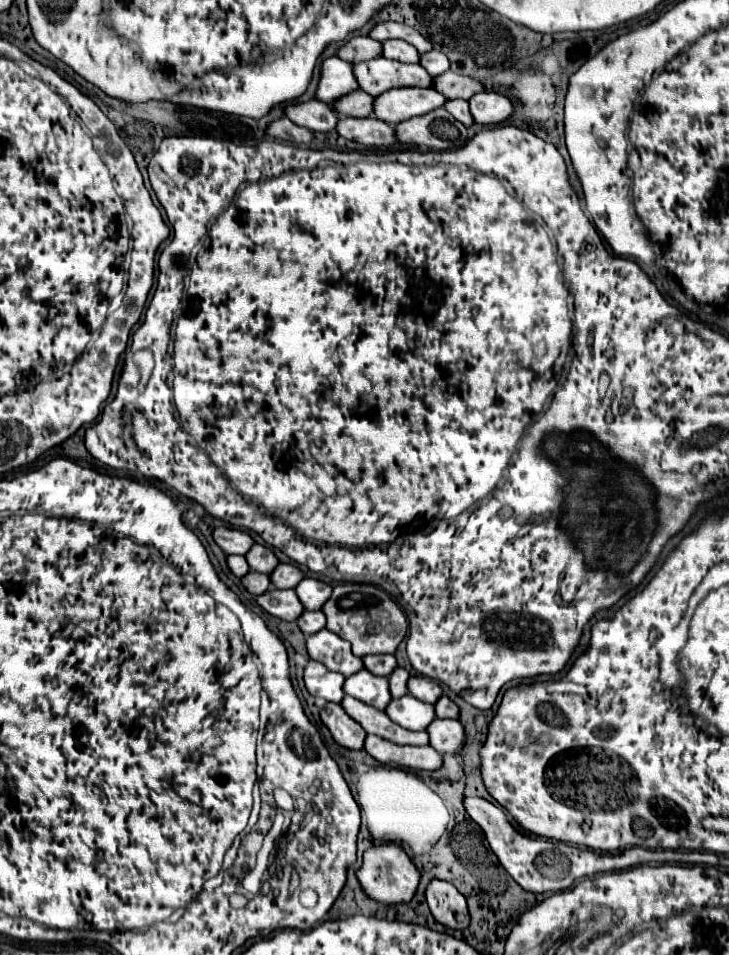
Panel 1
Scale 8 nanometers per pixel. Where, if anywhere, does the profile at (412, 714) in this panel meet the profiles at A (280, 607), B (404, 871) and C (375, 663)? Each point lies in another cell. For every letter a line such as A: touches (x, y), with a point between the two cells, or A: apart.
A: apart
B: apart
C: apart

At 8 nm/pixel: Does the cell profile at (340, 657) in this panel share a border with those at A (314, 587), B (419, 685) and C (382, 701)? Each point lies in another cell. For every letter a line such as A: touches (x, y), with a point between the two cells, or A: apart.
A: apart
B: apart
C: touches (355, 672)

